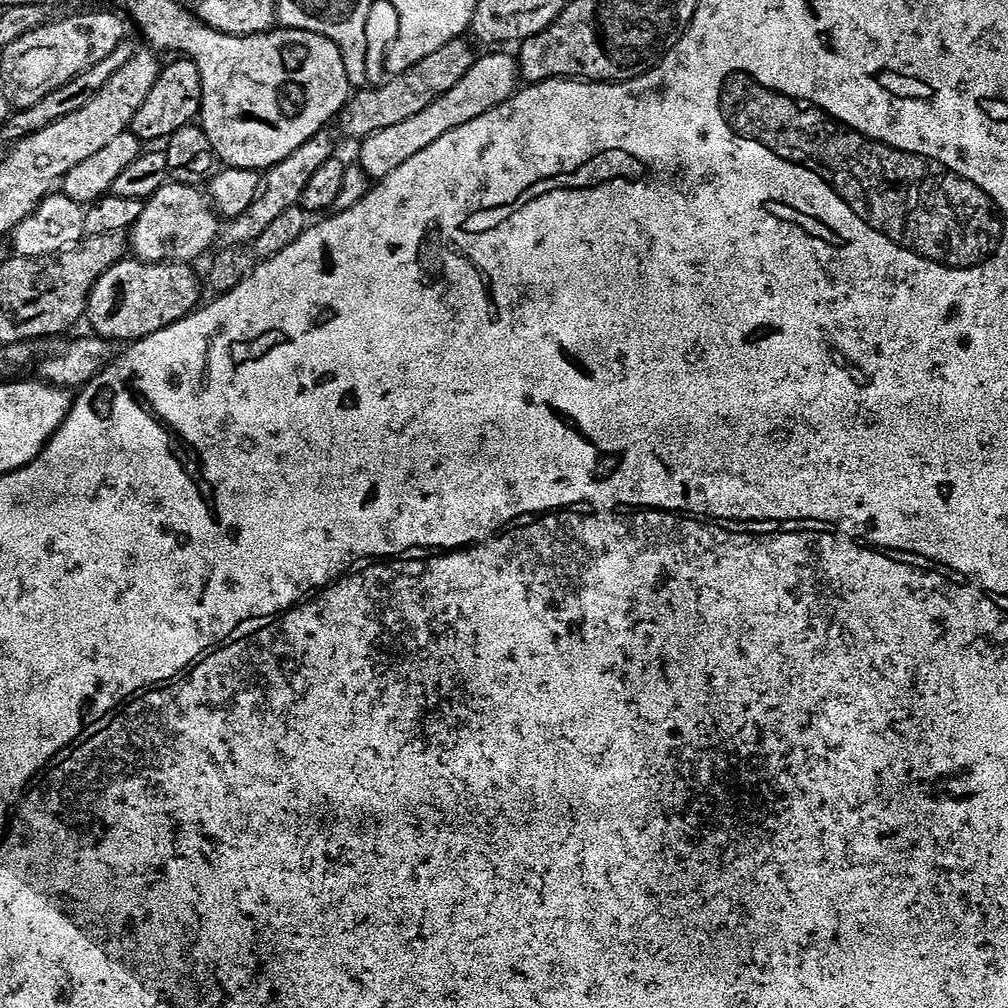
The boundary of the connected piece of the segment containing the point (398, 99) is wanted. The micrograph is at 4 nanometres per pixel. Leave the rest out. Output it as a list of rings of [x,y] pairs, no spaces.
[[[464,38],[452,40],[446,46],[442,46],[442,50],[434,50],[434,54],[426,54],[426,58],[422,58],[422,62],[418,62],[410,70],[385,79],[381,83],[384,84],[381,88],[368,88],[365,92],[357,91],[351,97],[342,116],[342,121],[344,120],[345,126],[348,127],[349,134],[367,138],[373,136],[378,130],[386,130],[386,126],[398,126],[398,122],[406,122],[406,118],[414,118],[414,114],[422,114],[426,106],[431,106],[433,102],[438,102],[438,98],[442,98],[442,94],[454,90],[454,86],[458,86],[458,82],[466,78],[466,74],[475,66],[478,59],[478,52],[475,52],[466,41],[467,39]]]

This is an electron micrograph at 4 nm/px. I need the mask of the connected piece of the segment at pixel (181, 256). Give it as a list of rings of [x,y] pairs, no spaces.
[[[163,184],[145,203],[142,218],[130,232],[130,248],[137,257],[149,262],[196,262],[203,252],[212,248],[216,235],[221,235],[221,217],[217,209],[196,188],[188,184]]]

